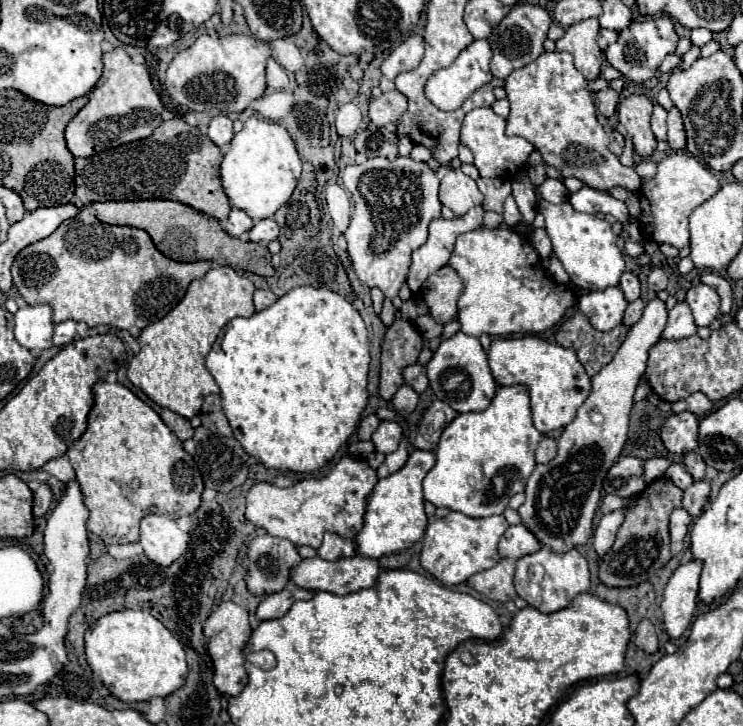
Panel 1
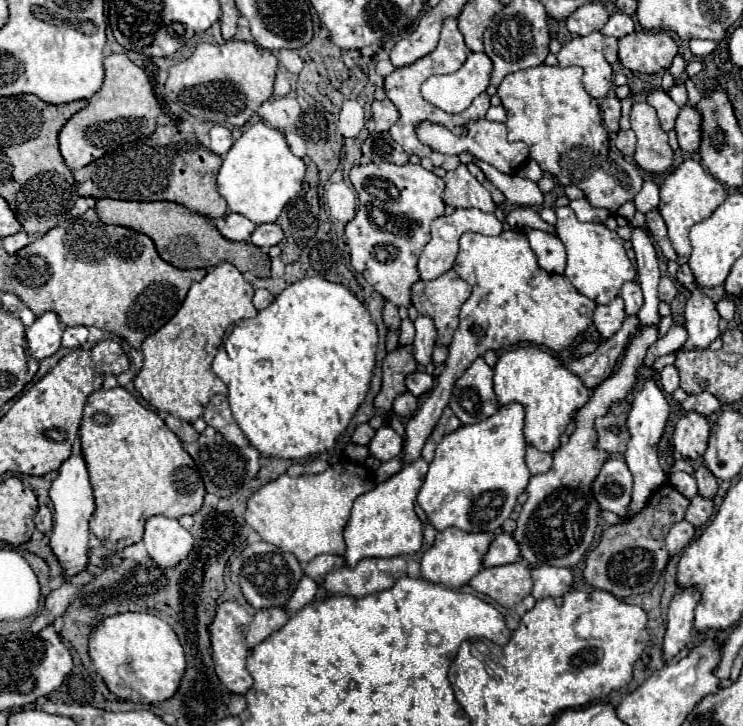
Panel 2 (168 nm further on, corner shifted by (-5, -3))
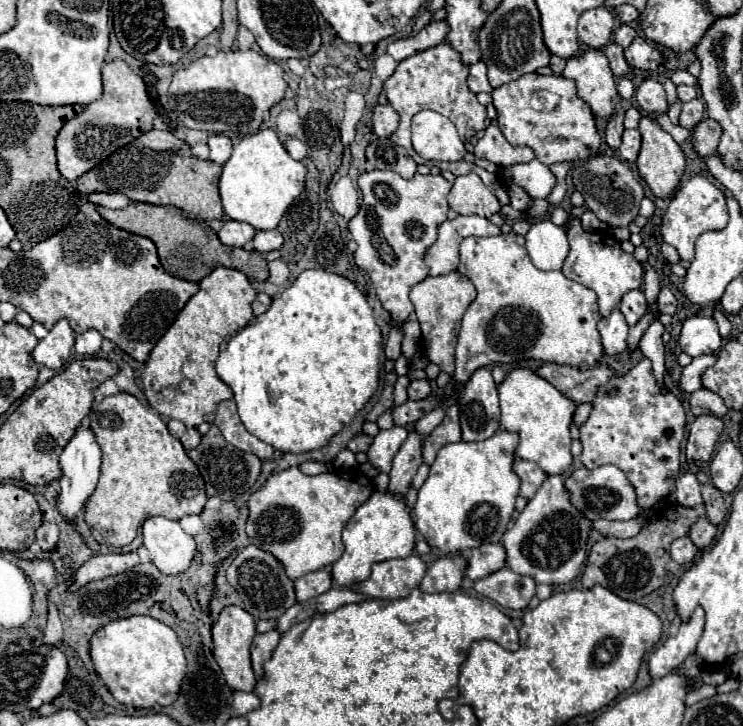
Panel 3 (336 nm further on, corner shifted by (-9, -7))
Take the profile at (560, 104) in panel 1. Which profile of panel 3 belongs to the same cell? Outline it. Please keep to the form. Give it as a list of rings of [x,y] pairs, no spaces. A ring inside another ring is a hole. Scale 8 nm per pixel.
[[[533,72],[495,88],[491,96],[497,110],[497,124],[513,146],[533,148],[535,158],[543,164],[563,160],[573,164],[575,188],[583,194],[585,204],[599,220],[617,228],[629,226],[637,218],[639,202],[645,196],[643,186],[633,176],[627,162],[611,156],[597,156],[601,136],[595,128],[595,116],[591,114],[589,104],[577,96],[573,80],[553,74],[539,76]]]

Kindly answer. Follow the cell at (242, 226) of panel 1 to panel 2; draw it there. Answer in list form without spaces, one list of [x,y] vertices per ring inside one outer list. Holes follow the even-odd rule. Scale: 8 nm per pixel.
[[[229,212],[227,216],[225,216],[225,226],[221,228],[221,234],[227,238],[227,240],[233,240],[233,242],[245,242],[245,240],[249,240],[249,236],[251,236],[251,232],[255,230],[255,224],[249,220],[249,218],[245,218],[245,216],[241,216],[241,214],[235,214],[235,212]]]

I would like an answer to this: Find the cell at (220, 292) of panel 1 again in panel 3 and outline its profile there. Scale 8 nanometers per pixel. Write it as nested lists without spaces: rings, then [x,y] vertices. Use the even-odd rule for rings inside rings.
[[[219,266],[199,282],[197,294],[193,294],[189,298],[185,308],[179,312],[177,320],[171,324],[171,328],[165,332],[165,336],[155,344],[155,348],[151,350],[149,360],[145,364],[145,370],[141,374],[145,398],[155,412],[159,412],[161,416],[167,416],[167,418],[181,420],[185,426],[199,426],[201,422],[207,420],[209,414],[217,412],[219,402],[233,398],[231,388],[215,372],[215,360],[219,354],[219,344],[227,336],[235,334],[239,328],[247,326],[253,320],[251,302],[255,300],[255,296],[257,296],[257,292],[253,290],[247,276],[233,268]]]

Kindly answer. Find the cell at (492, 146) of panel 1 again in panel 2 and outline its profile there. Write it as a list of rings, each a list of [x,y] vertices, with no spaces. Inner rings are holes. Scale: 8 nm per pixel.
[[[479,118],[467,122],[463,130],[465,130],[465,134],[461,136],[463,152],[469,152],[475,158],[495,166],[499,172],[513,174],[529,160],[527,144],[509,142],[507,126],[503,122]]]

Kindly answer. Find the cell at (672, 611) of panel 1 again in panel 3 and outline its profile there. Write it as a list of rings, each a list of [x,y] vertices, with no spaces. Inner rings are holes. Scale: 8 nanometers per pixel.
[[[697,608],[693,612],[691,620],[687,624],[681,624],[677,636],[667,638],[665,644],[659,646],[649,656],[647,666],[649,666],[649,676],[653,680],[667,676],[671,670],[679,668],[689,654],[695,652],[695,646],[699,642],[699,636],[703,634],[703,624],[705,624],[703,608]]]

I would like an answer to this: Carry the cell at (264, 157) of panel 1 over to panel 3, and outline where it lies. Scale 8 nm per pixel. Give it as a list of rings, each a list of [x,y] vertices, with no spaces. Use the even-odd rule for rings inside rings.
[[[259,130],[257,134],[245,136],[235,148],[231,158],[223,166],[219,180],[219,194],[225,216],[237,222],[247,222],[255,230],[275,230],[285,210],[303,192],[305,166],[293,160],[275,130]]]

